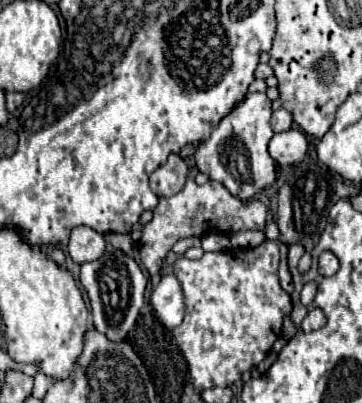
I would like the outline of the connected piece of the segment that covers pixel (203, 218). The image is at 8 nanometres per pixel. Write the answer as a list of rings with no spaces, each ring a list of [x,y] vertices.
[[[187,177],[187,183],[179,193],[159,199],[159,205],[153,211],[153,219],[145,225],[139,241],[141,267],[149,271],[149,275],[157,275],[165,255],[179,239],[201,237],[207,231],[219,231],[229,235],[243,229],[265,229],[265,219],[267,207],[261,201],[251,199],[243,203],[217,181],[197,185],[191,177]]]

